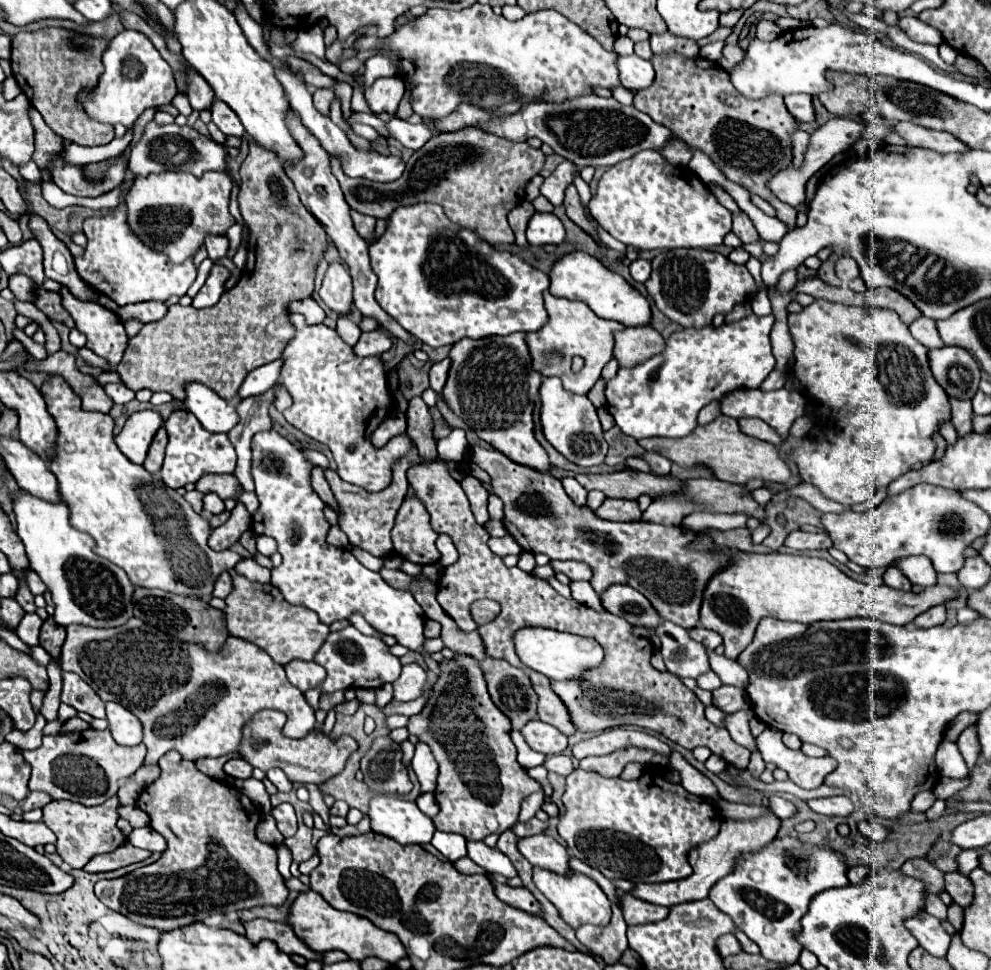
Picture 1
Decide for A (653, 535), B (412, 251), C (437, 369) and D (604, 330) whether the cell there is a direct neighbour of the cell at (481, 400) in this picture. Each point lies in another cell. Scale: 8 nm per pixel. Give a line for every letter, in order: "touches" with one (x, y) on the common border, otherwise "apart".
A: touches (520, 463)
B: touches (488, 336)
C: touches (447, 375)
D: touches (530, 357)

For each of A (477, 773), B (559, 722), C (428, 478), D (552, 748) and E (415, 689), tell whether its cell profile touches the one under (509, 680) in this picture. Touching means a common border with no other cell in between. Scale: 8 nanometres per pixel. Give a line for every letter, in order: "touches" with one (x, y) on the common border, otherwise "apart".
A: touches (491, 699)
B: touches (534, 691)
C: touches (506, 661)
D: touches (528, 721)
E: apart

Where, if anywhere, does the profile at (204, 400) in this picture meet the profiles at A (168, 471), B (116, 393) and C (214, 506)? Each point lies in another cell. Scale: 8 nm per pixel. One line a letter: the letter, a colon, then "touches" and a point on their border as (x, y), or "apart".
A: touches (202, 425)
B: apart
C: apart

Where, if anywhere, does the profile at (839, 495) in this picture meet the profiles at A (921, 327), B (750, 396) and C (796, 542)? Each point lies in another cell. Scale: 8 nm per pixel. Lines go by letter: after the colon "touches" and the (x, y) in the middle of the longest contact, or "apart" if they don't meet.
A: touches (916, 338)
B: touches (805, 395)
C: apart

